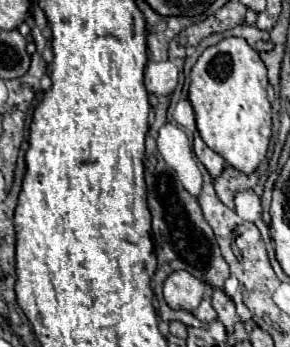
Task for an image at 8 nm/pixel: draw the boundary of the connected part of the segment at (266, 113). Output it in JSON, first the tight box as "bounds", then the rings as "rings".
{"bounds":[188,36,272,174],"rings":[[[228,36],[202,52],[190,72],[188,98],[196,112],[202,140],[244,174],[252,174],[266,158],[272,134],[272,108],[266,98],[266,66],[240,36]]]}

